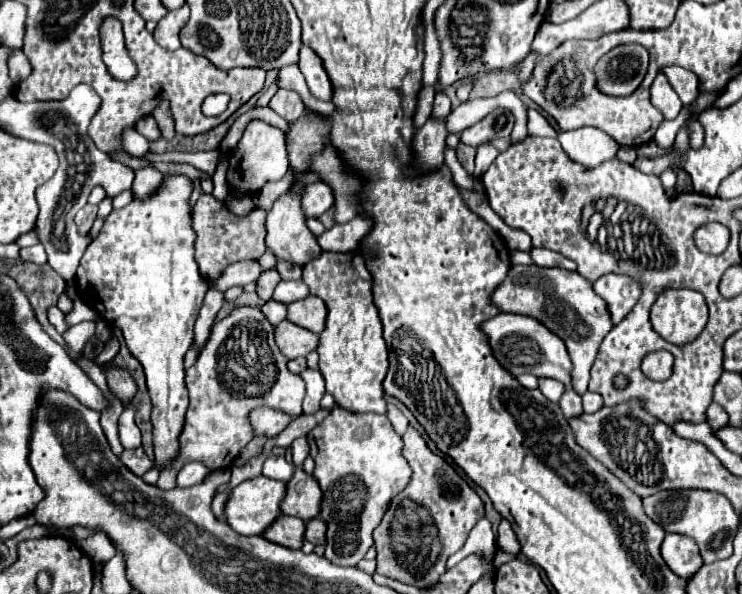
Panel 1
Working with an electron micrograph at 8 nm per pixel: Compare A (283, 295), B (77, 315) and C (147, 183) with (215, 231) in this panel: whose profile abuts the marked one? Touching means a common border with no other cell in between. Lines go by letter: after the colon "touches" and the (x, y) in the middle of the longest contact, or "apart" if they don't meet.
A: apart
B: apart
C: apart

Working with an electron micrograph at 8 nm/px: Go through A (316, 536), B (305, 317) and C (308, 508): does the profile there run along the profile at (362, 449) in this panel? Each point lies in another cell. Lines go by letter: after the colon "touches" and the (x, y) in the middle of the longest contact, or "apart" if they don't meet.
A: touches (326, 528)
B: apart
C: touches (321, 491)

